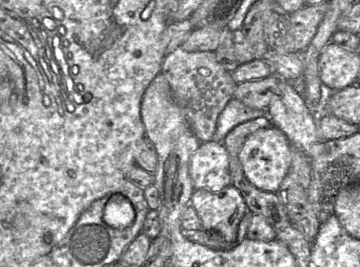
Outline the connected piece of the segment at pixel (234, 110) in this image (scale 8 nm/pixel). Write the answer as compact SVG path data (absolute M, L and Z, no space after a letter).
M232 98L218 117L213 140L222 143L225 136L237 125L265 116L268 116L267 111L249 108Z

